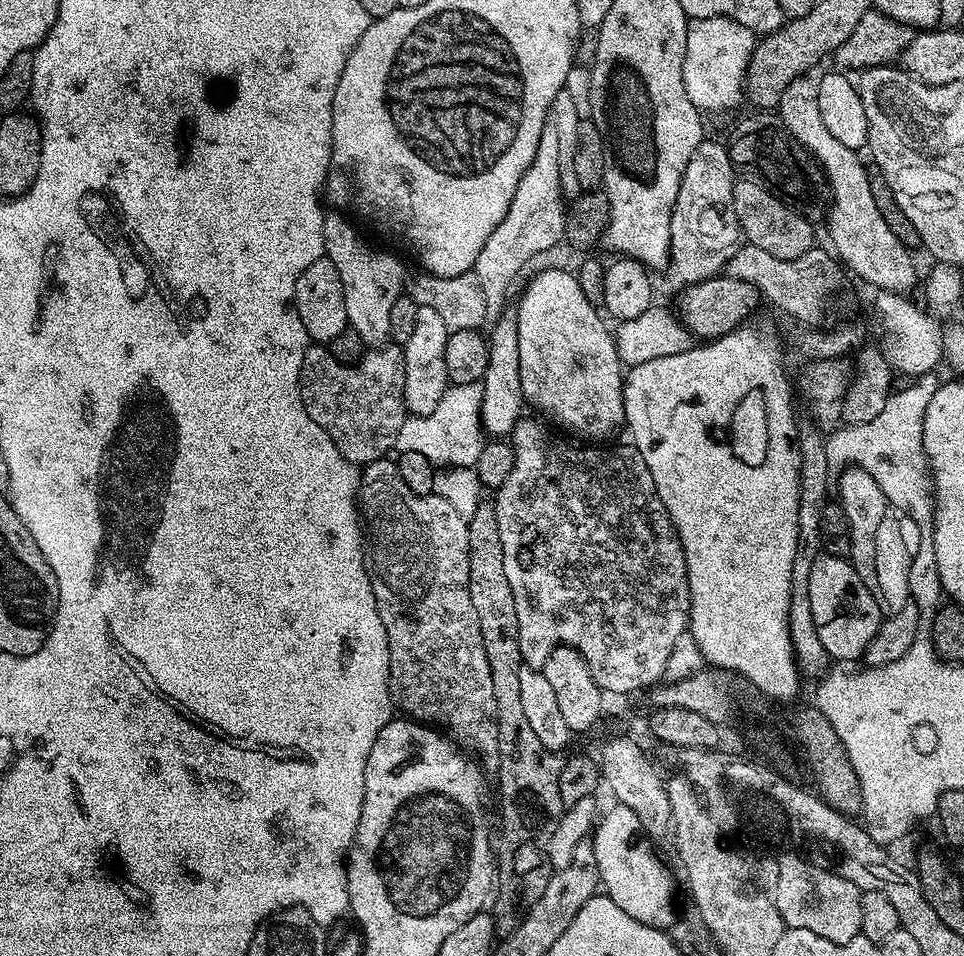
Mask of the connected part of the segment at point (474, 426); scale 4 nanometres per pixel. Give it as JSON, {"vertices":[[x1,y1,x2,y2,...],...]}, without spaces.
{"vertices":[[483,383,449,386,430,414,404,419,396,432,395,451,422,454,430,458,432,464,444,468,475,468,486,443,480,421,483,389]]}

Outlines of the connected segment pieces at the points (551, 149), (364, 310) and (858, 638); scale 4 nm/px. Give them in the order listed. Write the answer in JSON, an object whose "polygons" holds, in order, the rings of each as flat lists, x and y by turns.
{"polygons":[[[549,122,544,125,538,154,522,176,522,182,518,184,514,202,510,204,506,218,502,218,494,234,486,238,486,246,482,246,482,254,478,254,476,259,474,275,478,278,478,286,482,286,482,294,486,298,489,321,496,321,505,311,504,303,508,300,508,291,511,290,516,275,523,270,524,263,531,256,540,256,564,240,565,188,566,185,560,181,558,174,558,126]],[[344,214,325,215,324,251,326,259,334,262,338,278,342,278,342,294,346,294,348,328,356,331,368,346,383,345,389,339,390,310,406,288,403,262,394,253,367,244,360,237,359,230,344,217]],[[817,555,814,566,810,566,810,610,814,614,814,630,818,630,818,638,822,646,826,646,826,654,833,661,857,660,863,657,866,646,870,646,870,638,878,634,878,626,882,613,874,594,862,582,860,575,854,570,851,559,842,556]]]}

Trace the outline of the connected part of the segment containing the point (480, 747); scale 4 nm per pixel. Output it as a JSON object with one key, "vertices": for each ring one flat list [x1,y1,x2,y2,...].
{"vertices":[[385,458,363,465,359,473,360,487,356,490,358,515,362,521,362,532,366,539,362,544,362,567,367,570,367,579,374,590,374,602,378,614,382,618,382,626,386,626,386,638,390,650,390,678,388,685,392,691,392,703,400,708,405,717,417,722,423,722,437,729,446,730,447,735,461,749,475,754,482,761,485,769,497,767,498,754,498,714,494,702,494,682,490,679,490,662,486,662,486,646,482,646,482,630,478,626,478,610,474,610,474,602,470,602,470,538,468,537,468,522,466,517,458,514,454,506,446,498,438,495,419,496,402,482,402,474,396,468,396,460]]}

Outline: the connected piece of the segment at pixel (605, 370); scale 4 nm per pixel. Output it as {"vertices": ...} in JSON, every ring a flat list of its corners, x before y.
{"vertices":[[548,268,538,273,529,282,520,300,520,308,517,307,515,313,525,401,531,407,533,404,541,412,541,417,549,416,544,418,553,425,561,424,566,431,576,436,608,436,619,428,621,431,625,427,625,369,620,363,613,333,604,325,605,317,598,311,597,305,586,302,586,294,582,294,582,286,578,286,575,275,571,271,563,272,560,268]]}

